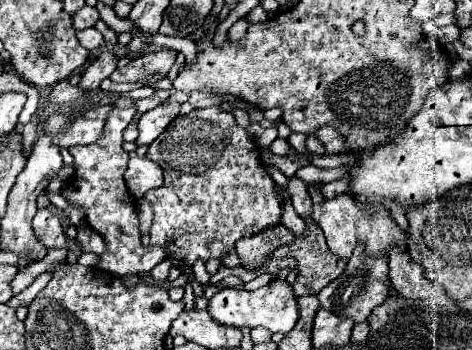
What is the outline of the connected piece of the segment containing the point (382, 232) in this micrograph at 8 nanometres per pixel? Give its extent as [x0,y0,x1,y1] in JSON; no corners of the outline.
[312,192,406,260]

